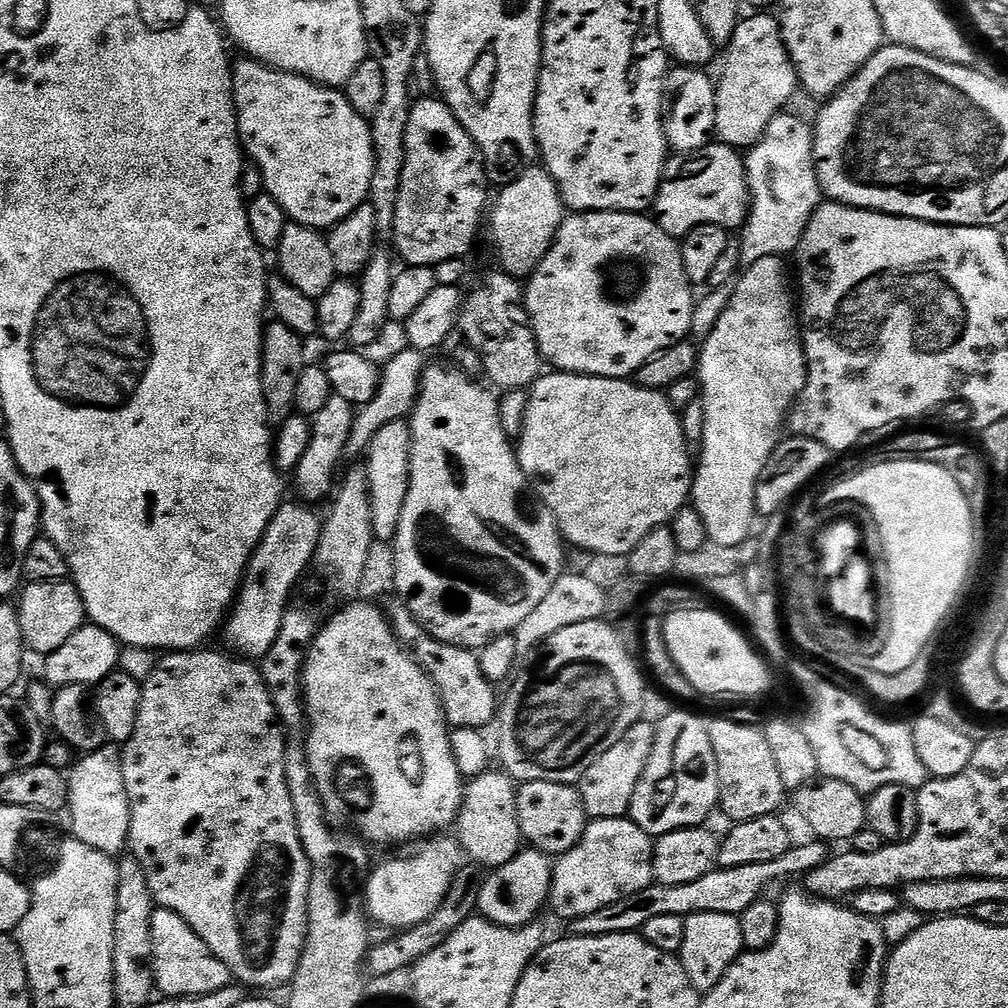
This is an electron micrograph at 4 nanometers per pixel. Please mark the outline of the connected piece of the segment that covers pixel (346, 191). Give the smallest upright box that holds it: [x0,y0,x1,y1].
[232,58,374,230]

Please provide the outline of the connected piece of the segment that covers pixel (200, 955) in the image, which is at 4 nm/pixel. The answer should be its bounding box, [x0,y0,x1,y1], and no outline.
[151,923,233,997]

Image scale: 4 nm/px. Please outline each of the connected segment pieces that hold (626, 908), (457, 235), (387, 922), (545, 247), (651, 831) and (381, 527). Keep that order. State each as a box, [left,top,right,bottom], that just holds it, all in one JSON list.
[[570,842,830,936],[396,99,490,267],[362,834,462,930],[490,166,566,278],[630,712,719,838],[366,420,412,541]]

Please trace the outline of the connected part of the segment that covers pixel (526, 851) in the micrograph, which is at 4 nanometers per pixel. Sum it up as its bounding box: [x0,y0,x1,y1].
[478,847,553,928]

